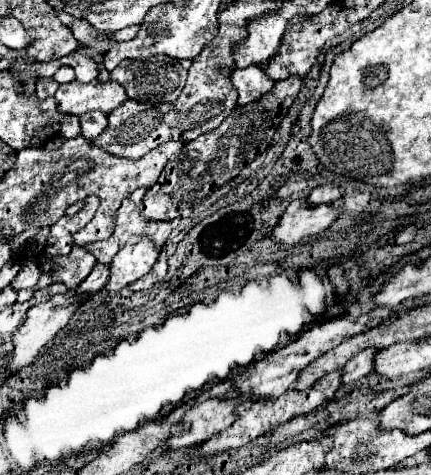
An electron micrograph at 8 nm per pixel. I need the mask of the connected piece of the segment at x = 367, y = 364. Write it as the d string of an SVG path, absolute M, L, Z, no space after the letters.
M366 348L362 352L358 352L344 368L342 368L342 384L354 382L366 374L370 374L374 370L374 354L376 348Z

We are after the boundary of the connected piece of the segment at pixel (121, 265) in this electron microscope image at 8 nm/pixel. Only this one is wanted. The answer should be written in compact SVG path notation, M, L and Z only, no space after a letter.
M142 236L130 238L130 242L126 242L126 246L122 246L114 256L110 264L110 278L104 290L118 292L126 284L146 276L152 264L158 260L158 254L160 250L156 250L152 242L148 242L148 238L142 238Z

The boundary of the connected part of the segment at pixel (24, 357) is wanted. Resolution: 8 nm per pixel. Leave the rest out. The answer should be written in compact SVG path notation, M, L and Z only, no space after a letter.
M72 290L66 292L66 294L56 294L56 296L52 296L48 302L36 304L36 306L32 306L32 308L28 310L24 324L22 324L22 326L16 330L16 334L14 334L14 340L12 340L12 344L14 344L12 360L10 360L8 368L4 370L6 376L10 376L10 374L14 376L14 374L18 374L22 368L26 368L26 366L34 360L34 356L40 352L40 348L42 348L46 342L50 342L60 328L64 328L64 326L68 324L70 316L72 316L74 310L80 306L80 302L72 302L72 300L70 300L72 296L74 296Z

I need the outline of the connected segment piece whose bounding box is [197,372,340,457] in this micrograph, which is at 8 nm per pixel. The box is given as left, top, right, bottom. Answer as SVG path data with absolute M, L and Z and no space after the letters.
M332 372L332 374L326 374L324 378L320 378L318 382L314 382L310 388L306 388L306 390L302 390L302 392L296 392L296 390L286 392L282 398L278 398L278 400L274 400L274 402L258 402L258 400L240 402L240 404L236 406L236 420L234 420L234 424L224 432L204 442L197 453L200 453L200 457L209 457L222 454L230 449L242 448L242 446L246 446L248 442L252 442L254 438L272 432L274 428L278 428L278 426L284 424L286 420L296 418L298 414L308 414L308 412L316 410L320 404L324 404L326 400L330 400L330 398L336 394L338 386L340 386L340 372Z

